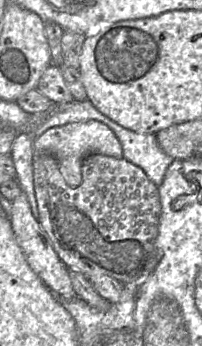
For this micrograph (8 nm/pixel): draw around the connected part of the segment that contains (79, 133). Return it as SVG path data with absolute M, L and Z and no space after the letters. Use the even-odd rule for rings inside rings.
M98 121L76 122L52 127L38 136L33 136L33 148L37 153L54 156L65 181L72 187L81 184L82 163L89 154L99 153L115 158L123 157L122 145L117 136L107 125Z

